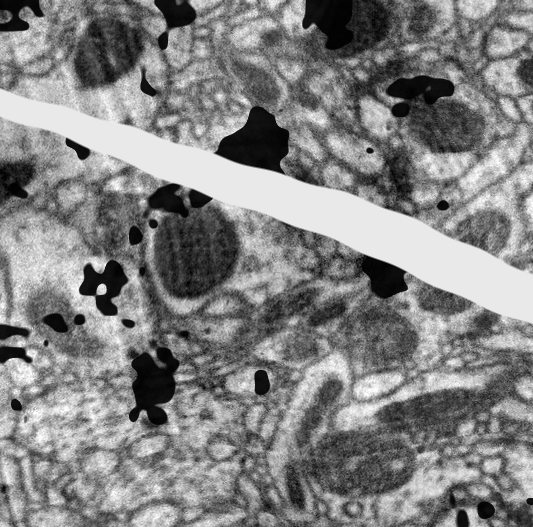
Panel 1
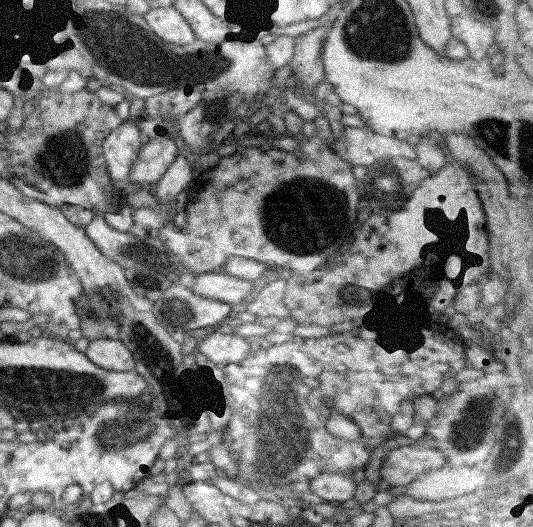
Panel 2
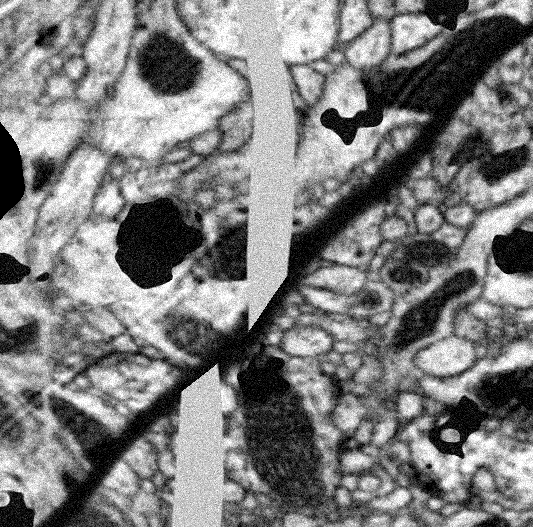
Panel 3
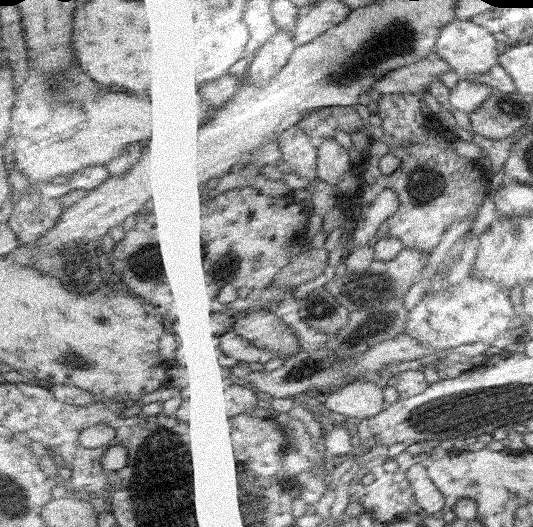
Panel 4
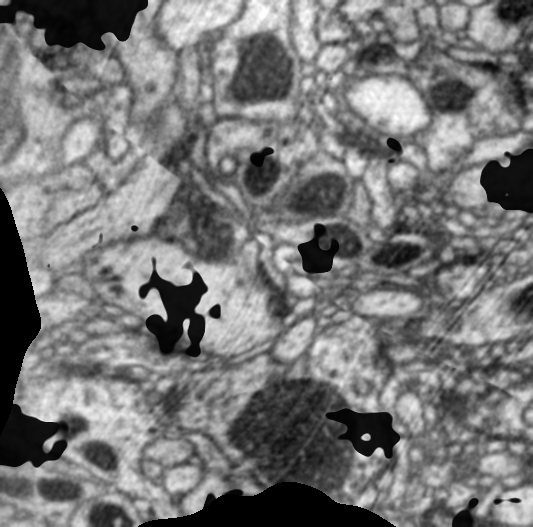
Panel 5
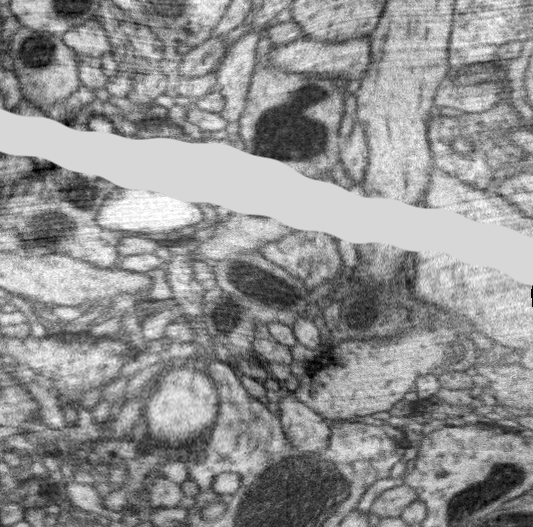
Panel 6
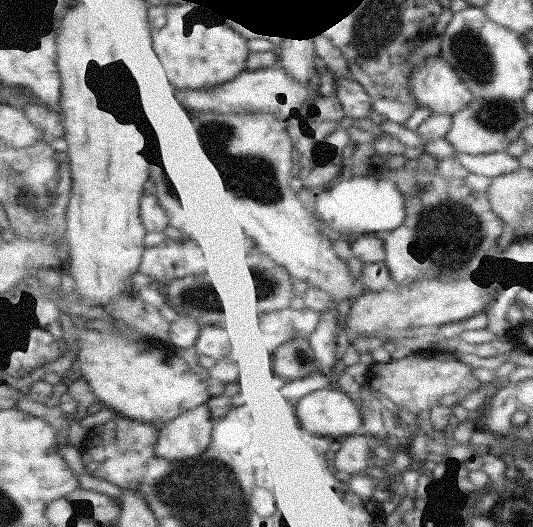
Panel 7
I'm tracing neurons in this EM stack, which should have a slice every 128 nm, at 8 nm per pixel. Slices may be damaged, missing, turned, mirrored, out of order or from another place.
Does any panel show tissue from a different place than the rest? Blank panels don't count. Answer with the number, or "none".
none

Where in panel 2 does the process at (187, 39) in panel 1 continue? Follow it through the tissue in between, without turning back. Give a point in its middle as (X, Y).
(305, 62)

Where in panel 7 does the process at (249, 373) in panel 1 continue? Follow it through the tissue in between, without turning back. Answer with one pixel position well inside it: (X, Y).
(190, 435)

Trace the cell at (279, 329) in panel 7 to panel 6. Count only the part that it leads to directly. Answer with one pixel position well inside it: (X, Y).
(264, 345)

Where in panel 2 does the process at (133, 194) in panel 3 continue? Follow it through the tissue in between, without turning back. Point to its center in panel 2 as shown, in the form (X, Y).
(361, 147)

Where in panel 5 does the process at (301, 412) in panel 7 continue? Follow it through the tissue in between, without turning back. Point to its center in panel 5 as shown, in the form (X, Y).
(393, 304)

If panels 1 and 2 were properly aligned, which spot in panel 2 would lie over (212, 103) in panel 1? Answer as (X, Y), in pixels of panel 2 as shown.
(283, 110)

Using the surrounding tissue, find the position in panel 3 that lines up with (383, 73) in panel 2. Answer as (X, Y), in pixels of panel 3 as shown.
(158, 107)

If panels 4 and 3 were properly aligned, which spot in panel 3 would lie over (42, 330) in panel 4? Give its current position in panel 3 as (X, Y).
(174, 306)

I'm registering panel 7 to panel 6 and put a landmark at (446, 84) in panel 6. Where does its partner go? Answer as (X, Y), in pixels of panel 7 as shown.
(53, 121)

